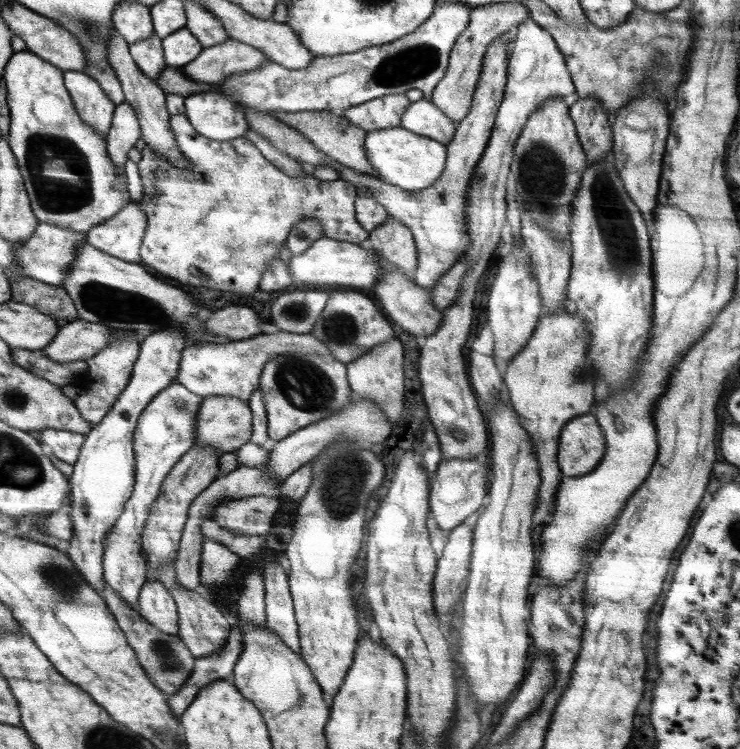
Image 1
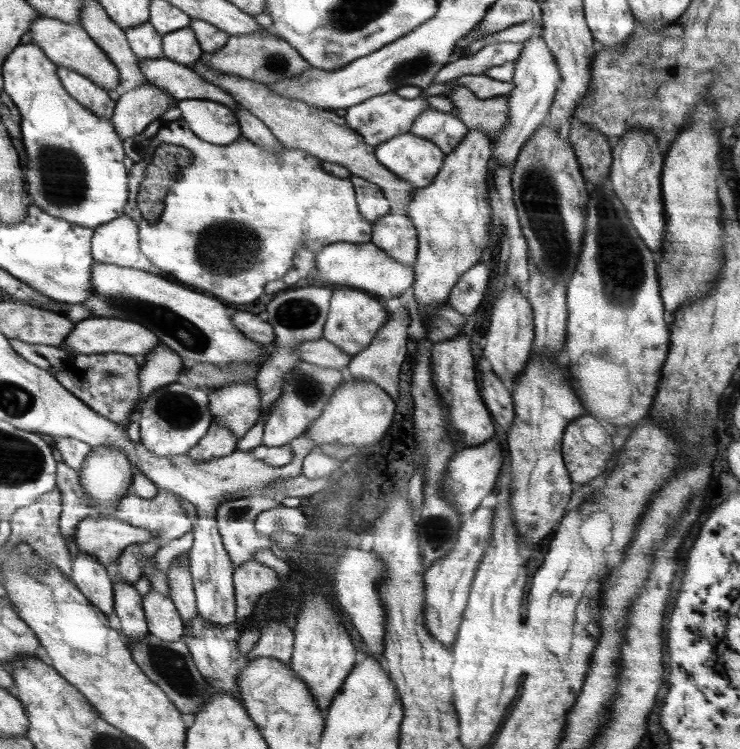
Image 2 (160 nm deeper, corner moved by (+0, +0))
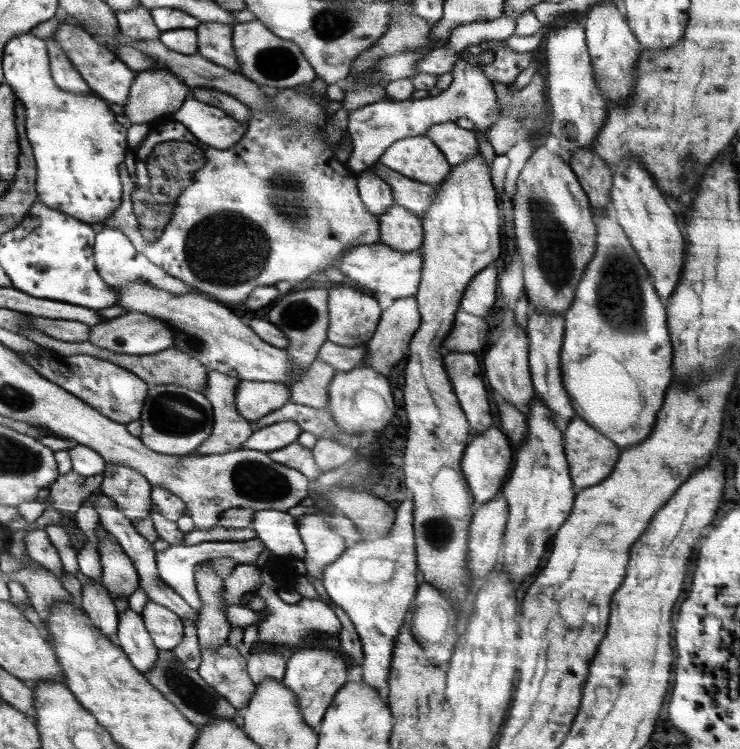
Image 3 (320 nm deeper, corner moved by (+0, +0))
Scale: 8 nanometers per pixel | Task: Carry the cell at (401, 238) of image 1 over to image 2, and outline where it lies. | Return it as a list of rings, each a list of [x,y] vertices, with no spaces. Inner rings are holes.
[[[392,212],[373,222],[371,242],[388,256],[412,266],[417,257],[417,230],[404,212]]]

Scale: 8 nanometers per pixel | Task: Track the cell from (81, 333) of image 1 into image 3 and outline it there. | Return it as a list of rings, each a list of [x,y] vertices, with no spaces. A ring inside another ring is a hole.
[[[134,311],[95,324],[94,327],[91,327],[90,340],[92,344],[112,350],[112,352],[135,355],[154,354],[174,344],[174,338],[172,338],[172,332],[168,330],[166,320]]]

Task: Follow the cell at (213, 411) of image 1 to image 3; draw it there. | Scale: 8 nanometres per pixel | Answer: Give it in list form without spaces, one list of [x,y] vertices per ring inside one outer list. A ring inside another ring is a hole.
[[[241,380],[235,396],[237,411],[250,422],[262,419],[289,402],[290,393],[282,383]]]

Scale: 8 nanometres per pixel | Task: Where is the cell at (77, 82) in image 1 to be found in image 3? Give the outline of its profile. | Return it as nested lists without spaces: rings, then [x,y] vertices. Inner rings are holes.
[[[47,37],[45,40],[51,54],[51,76],[55,84],[60,89],[66,89],[67,92],[78,94],[78,96],[96,96],[91,86],[84,81],[82,74],[68,60],[67,54],[58,46],[58,41],[54,37]]]

